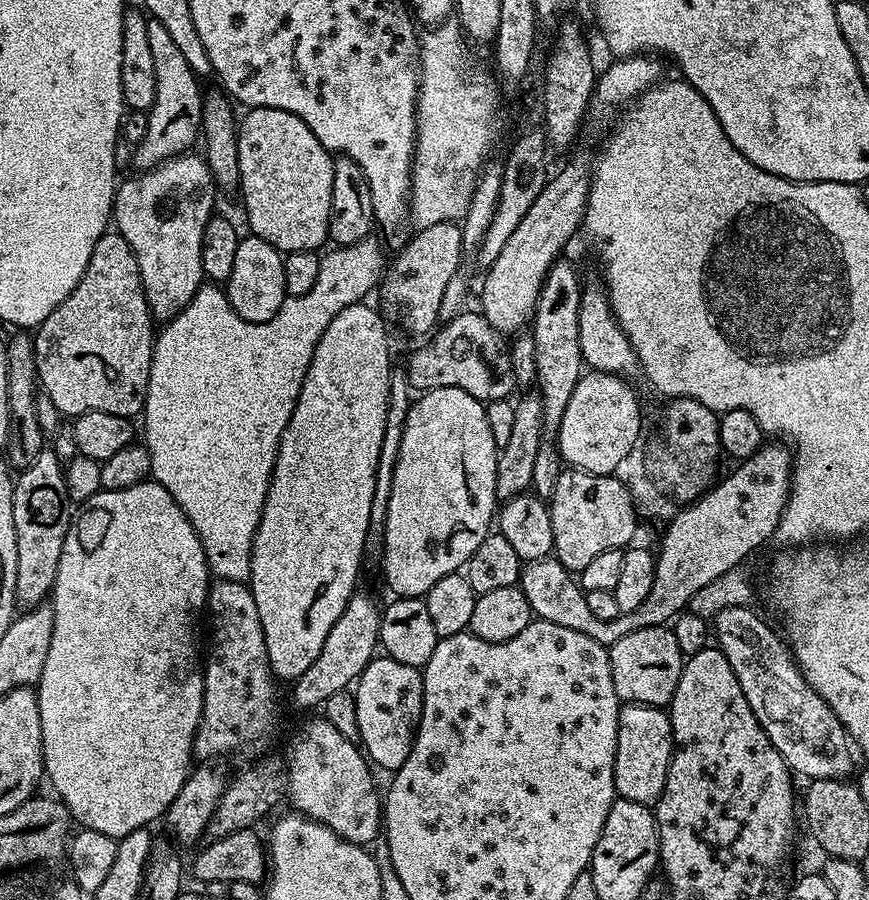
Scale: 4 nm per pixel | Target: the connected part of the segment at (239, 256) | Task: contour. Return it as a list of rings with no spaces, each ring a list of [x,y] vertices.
[[[251,234],[238,242],[234,258],[234,270],[226,281],[230,306],[246,322],[266,322],[278,314],[286,295],[286,270],[284,256],[270,242]]]

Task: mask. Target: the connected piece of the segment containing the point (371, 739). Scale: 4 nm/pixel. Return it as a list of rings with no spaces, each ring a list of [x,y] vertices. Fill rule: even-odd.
[[[386,654],[377,655],[356,679],[355,692],[356,732],[360,735],[359,747],[377,769],[379,769],[378,767],[385,768],[388,774],[395,773],[396,769],[402,767],[406,762],[416,735],[416,725],[420,723],[420,711],[424,705],[424,678],[421,669],[406,666]]]

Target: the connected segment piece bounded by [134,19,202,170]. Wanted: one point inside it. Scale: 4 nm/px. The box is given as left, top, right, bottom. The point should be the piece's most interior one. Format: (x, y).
(174, 121)

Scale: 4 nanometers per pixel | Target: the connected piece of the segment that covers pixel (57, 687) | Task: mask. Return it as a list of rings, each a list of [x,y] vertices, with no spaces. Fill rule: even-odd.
[[[145,482],[126,490],[95,492],[89,500],[79,505],[78,511],[73,515],[66,542],[62,542],[62,558],[58,562],[58,574],[50,595],[54,610],[54,634],[50,637],[50,654],[46,654],[46,666],[42,666],[38,695],[42,718],[44,775],[47,783],[52,783],[51,791],[67,806],[69,816],[80,828],[98,830],[98,834],[110,834],[117,838],[139,828],[148,828],[159,816],[161,819],[167,813],[174,798],[178,798],[178,790],[182,790],[187,782],[188,773],[194,767],[192,747],[196,741],[204,701],[202,617],[206,612],[209,587],[210,573],[202,542],[198,542],[198,534],[194,534],[190,518],[182,514],[182,506],[170,498],[170,490],[162,485]]]

